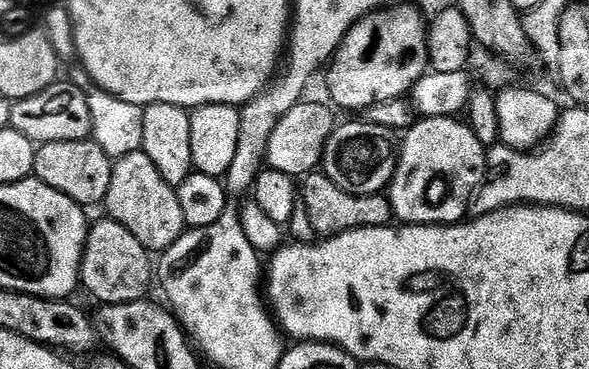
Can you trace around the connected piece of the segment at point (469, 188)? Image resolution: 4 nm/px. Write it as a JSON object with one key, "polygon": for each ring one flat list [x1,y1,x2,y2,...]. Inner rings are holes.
{"polygon":[[426,117,414,120,404,130,403,137,405,142,402,140,399,145,397,170,387,190,394,218,406,225,455,225,464,222,473,198,487,176,487,147,479,143,473,128,457,117]]}

